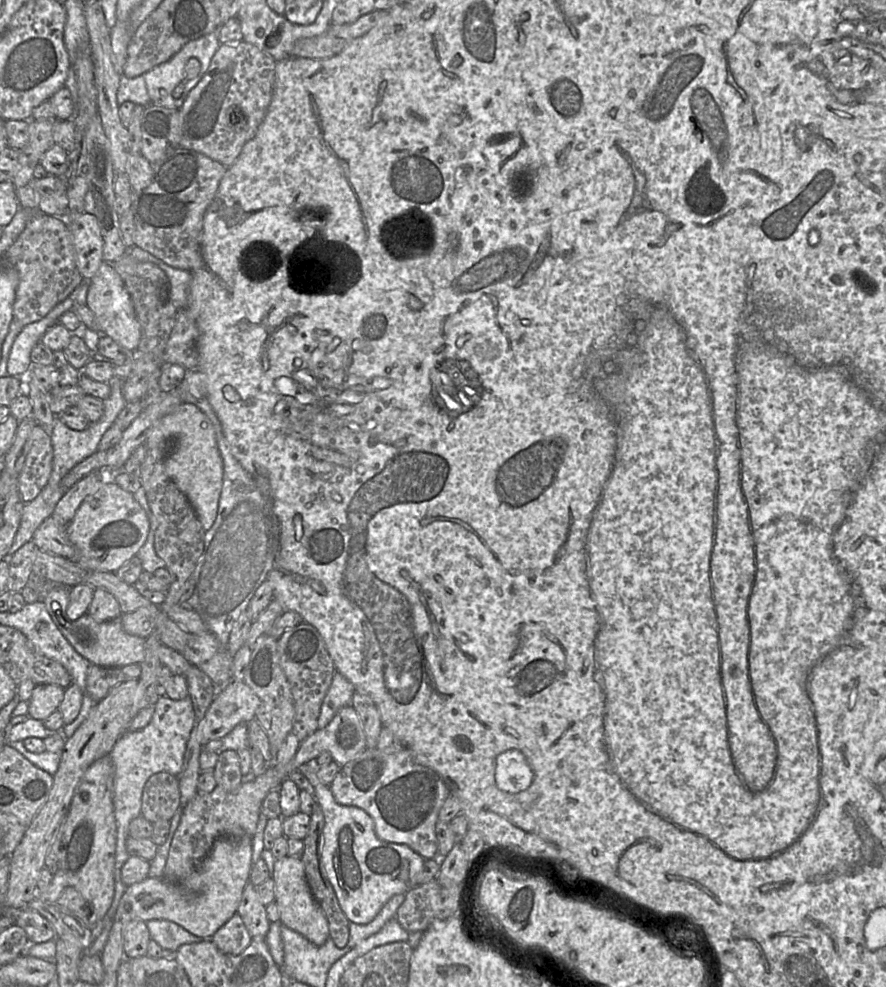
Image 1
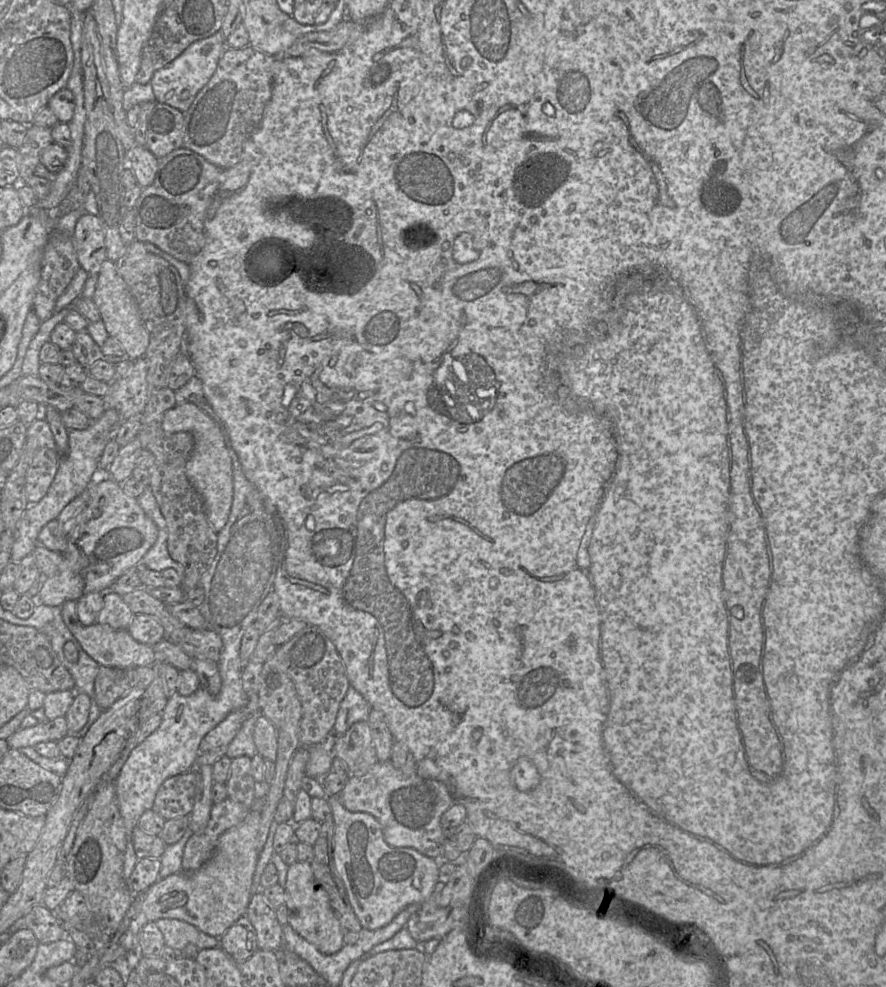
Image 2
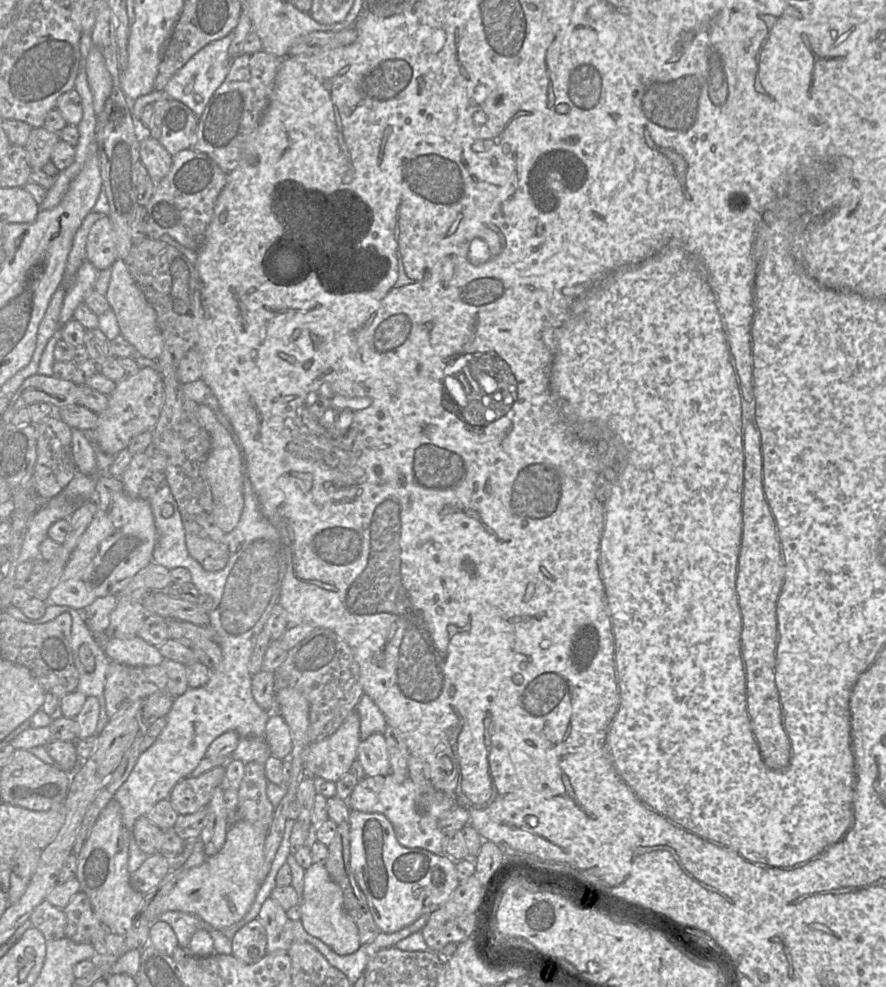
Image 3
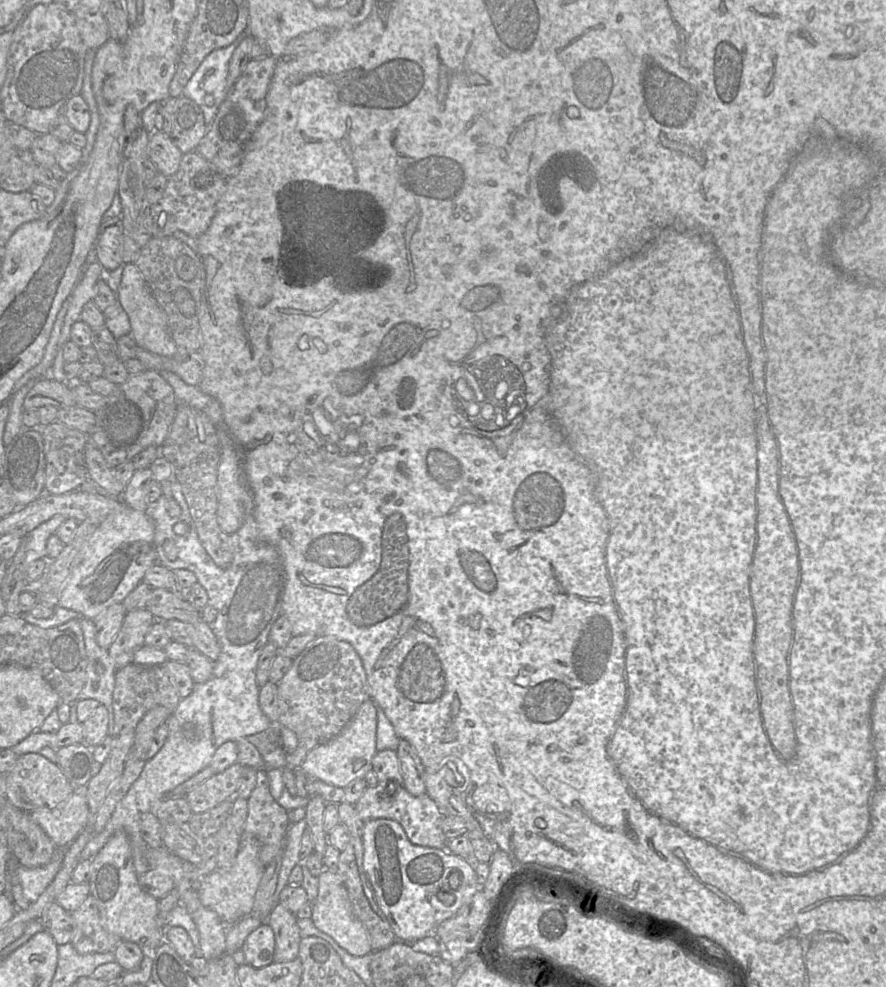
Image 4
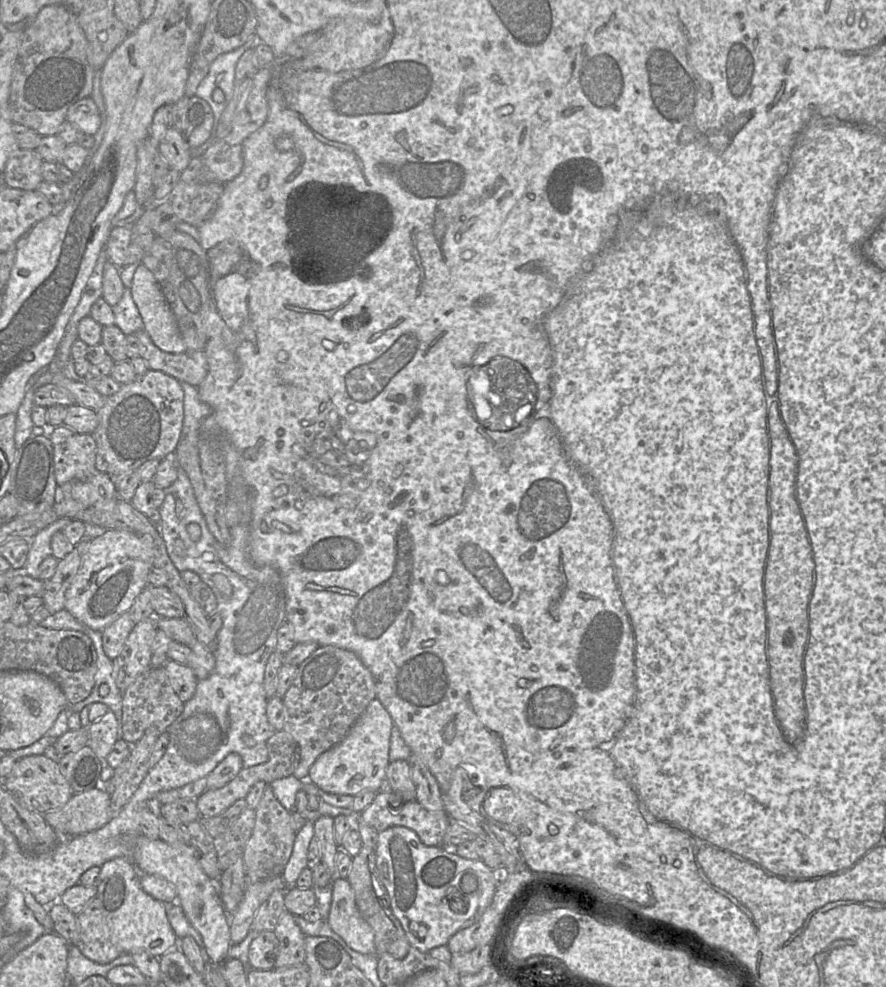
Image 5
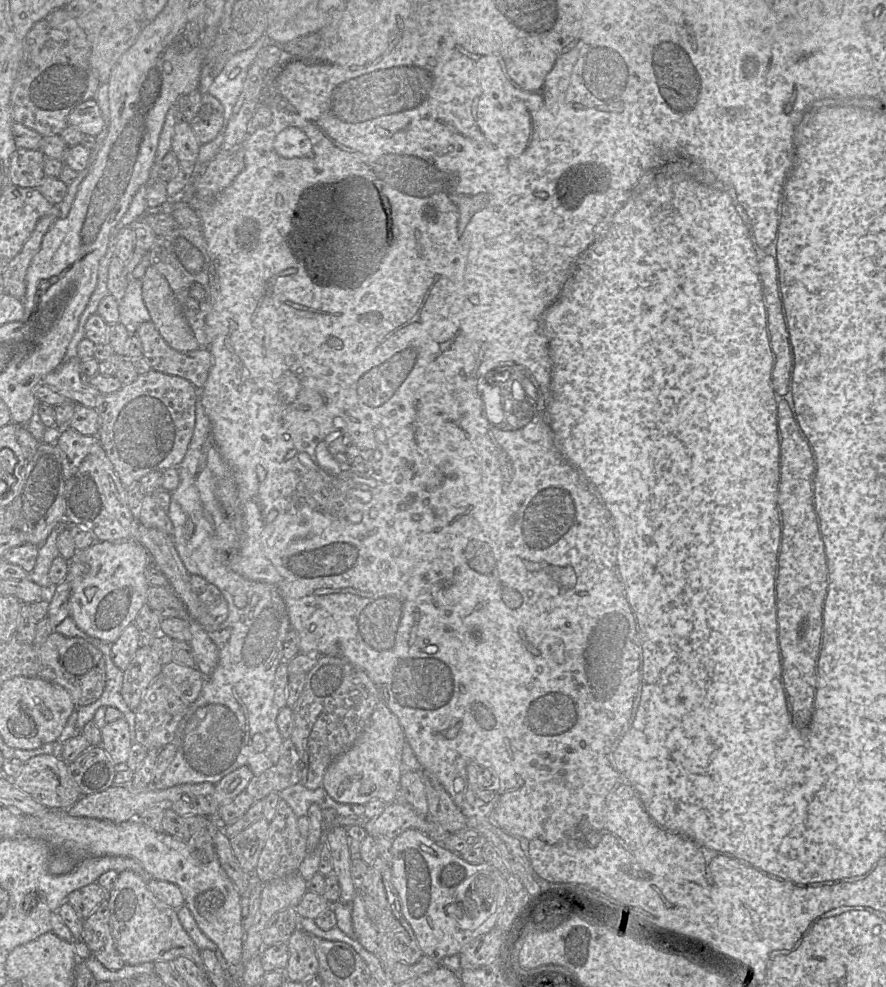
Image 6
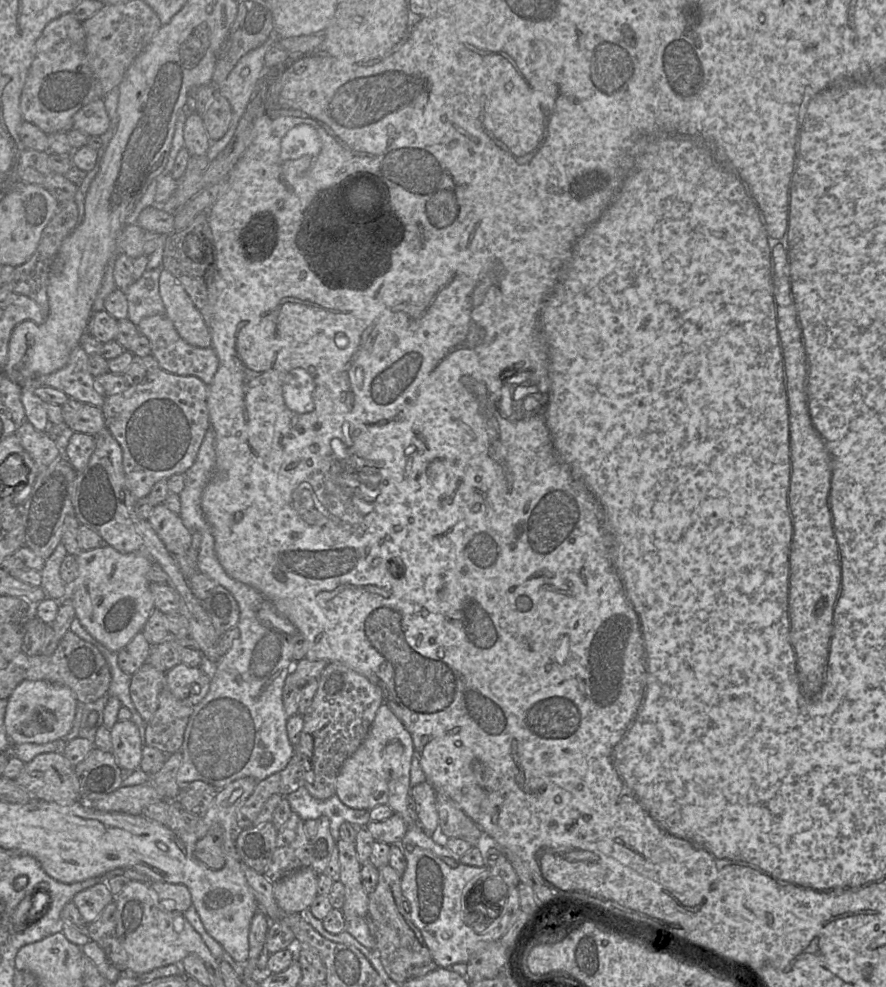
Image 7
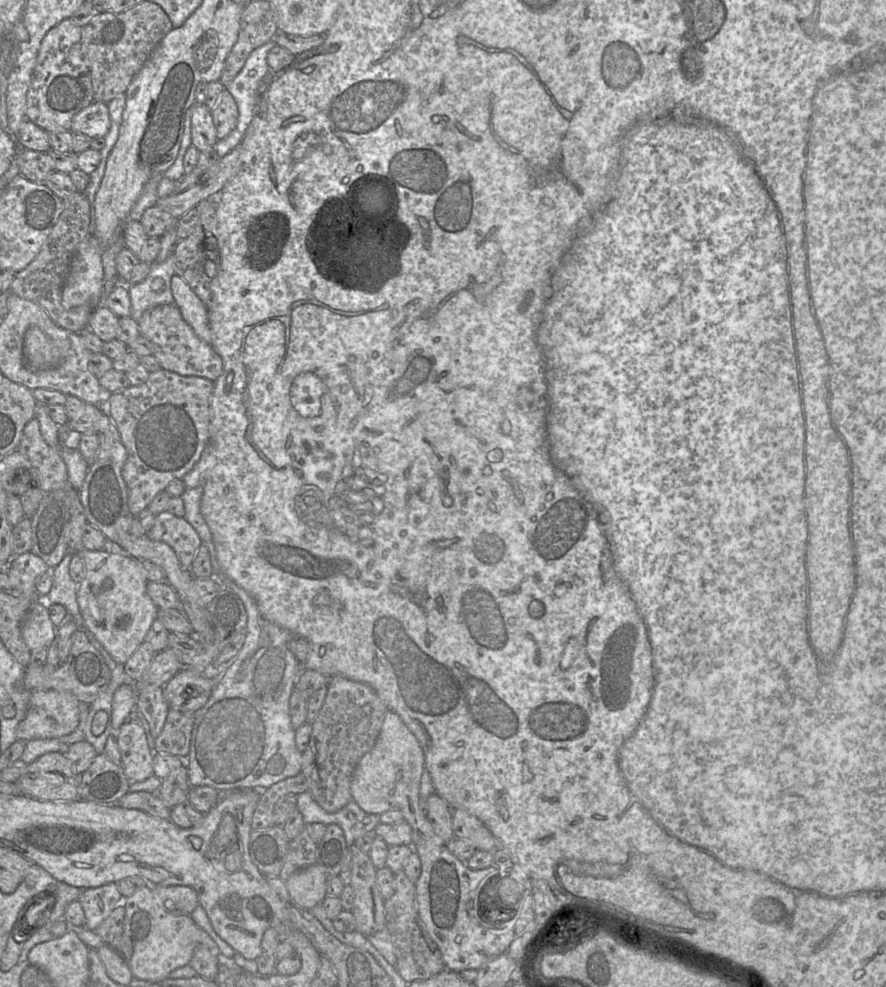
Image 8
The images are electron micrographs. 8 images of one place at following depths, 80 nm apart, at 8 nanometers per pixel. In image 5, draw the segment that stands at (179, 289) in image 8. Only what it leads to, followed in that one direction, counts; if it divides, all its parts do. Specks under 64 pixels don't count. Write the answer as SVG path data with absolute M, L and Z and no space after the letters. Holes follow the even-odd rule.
M142 264L134 273L131 294L153 343L164 352L186 352L174 314L154 275Z

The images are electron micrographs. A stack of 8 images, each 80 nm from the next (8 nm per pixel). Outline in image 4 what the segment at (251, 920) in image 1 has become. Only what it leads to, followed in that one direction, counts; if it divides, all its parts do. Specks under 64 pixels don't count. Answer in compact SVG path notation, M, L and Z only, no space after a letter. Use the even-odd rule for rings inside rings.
M277 903L265 923L271 927L275 935L274 962L282 963L297 959L302 937L295 916Z

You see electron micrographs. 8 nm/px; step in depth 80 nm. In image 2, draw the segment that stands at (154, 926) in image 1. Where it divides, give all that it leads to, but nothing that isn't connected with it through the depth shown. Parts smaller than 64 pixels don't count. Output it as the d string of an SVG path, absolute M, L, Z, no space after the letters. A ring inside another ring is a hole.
M161 918L155 924L162 932L166 946L172 949L183 951L190 944L199 949L219 947L219 938L205 934L182 920Z

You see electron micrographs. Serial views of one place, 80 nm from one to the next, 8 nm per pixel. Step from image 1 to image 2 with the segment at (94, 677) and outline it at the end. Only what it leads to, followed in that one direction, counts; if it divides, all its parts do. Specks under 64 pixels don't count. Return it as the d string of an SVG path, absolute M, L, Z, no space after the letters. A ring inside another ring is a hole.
M100 666L95 678L93 700L101 710L106 710L132 690L146 689L155 678L156 671L152 666L128 669Z

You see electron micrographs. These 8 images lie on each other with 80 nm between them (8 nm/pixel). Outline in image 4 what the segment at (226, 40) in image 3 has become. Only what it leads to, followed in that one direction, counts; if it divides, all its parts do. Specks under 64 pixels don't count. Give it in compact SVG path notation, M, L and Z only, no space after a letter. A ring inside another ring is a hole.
M237 42L208 54L184 88L183 96L191 97L199 106L217 107L229 92L229 62Z

